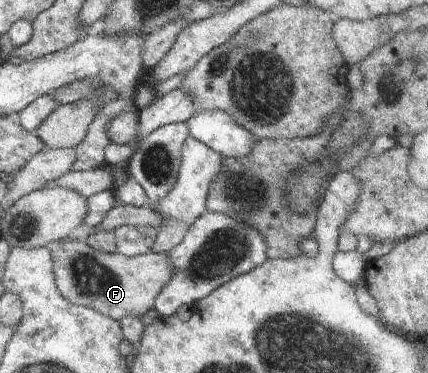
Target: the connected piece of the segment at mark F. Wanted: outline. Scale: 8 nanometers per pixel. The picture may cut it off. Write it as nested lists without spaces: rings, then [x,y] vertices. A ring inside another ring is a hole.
[[[62,240],[51,247],[50,256],[54,265],[56,290],[71,305],[88,307],[115,321],[133,316],[141,318],[149,310],[154,309],[155,298],[164,290],[172,278],[172,263],[165,253],[146,253],[135,257],[127,257],[120,253],[101,253],[90,248],[84,240]]]

